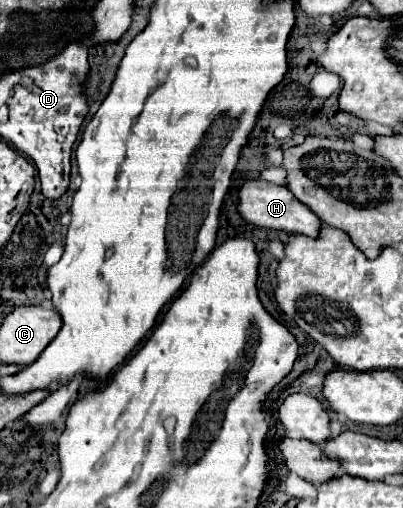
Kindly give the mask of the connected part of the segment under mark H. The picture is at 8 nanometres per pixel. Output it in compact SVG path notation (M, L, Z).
M263 179L243 183L243 187L239 189L239 213L253 225L285 233L319 237L319 231L323 229L323 221L307 205L303 205L287 187L279 187Z

